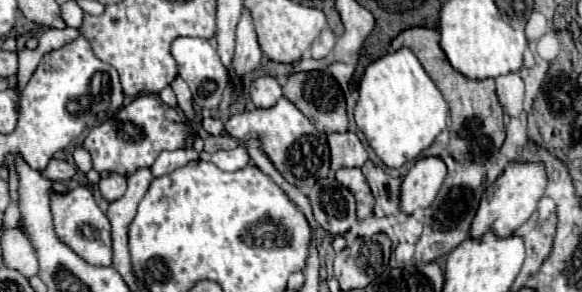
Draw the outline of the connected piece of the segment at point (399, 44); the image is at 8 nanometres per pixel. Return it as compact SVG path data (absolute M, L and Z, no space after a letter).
M412 27L402 31L394 41L392 49L402 49L408 47L430 79L436 83L440 93L444 95L446 103L450 105L450 143L448 149L456 161L472 161L472 163L484 163L490 159L492 153L496 153L502 143L504 143L504 121L502 121L502 107L496 97L496 87L494 79L484 79L484 81L472 81L458 73L446 59L444 51L440 49L440 33L428 27Z

